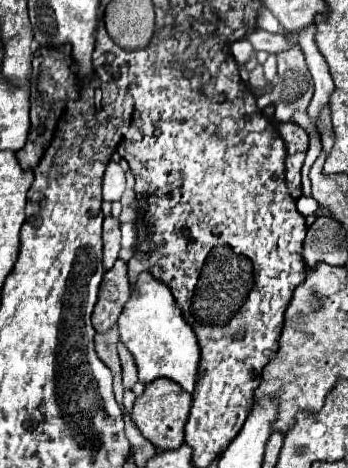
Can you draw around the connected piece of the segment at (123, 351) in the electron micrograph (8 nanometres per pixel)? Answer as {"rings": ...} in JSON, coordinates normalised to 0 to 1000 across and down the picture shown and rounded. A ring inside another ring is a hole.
{"rings":[[[342,731],[342,765],[348,765],[348,786],[353,786],[353,829],[376,833],[382,821],[394,821],[394,782],[371,748]]]}

